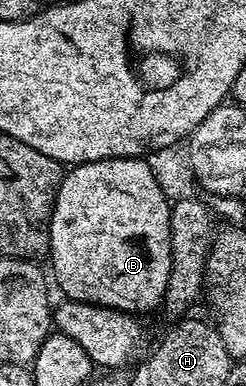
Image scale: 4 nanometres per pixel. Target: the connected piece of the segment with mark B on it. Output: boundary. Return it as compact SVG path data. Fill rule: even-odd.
M114 157L104 161L90 161L84 165L68 168L63 174L63 182L55 196L55 210L51 216L51 252L49 262L55 272L55 281L64 294L64 298L72 301L84 301L90 305L104 305L106 309L120 309L123 313L144 315L150 309L163 305L163 296L169 283L169 267L171 266L171 207L167 201L167 193L159 186L153 170L147 166L148 162L142 157Z

